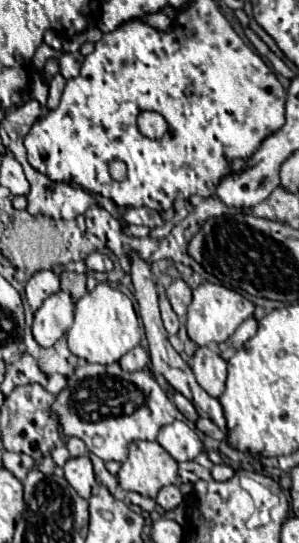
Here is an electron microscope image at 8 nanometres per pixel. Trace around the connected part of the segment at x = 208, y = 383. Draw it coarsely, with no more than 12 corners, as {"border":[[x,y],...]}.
{"border":[[196,347],[190,363],[198,385],[220,397],[226,361],[216,347]]}

